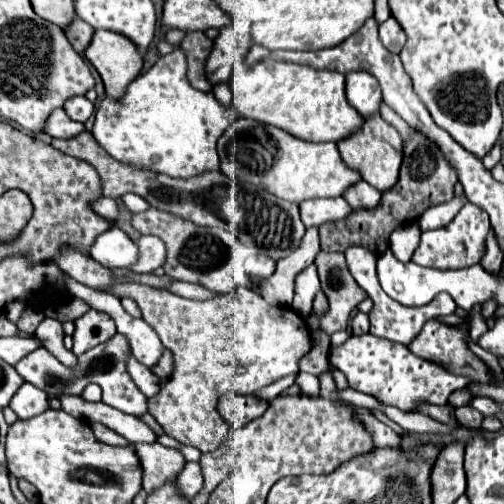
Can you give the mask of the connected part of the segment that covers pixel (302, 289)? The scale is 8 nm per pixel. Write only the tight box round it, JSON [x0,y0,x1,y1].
[292,264,320,318]

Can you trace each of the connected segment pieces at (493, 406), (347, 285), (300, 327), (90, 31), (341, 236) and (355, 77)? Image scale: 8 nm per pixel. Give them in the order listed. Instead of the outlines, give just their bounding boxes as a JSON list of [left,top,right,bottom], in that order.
[[469,397,501,417],[320,254,366,336],[110,280,310,452],[64,18,94,54],[320,134,458,256],[346,72,382,118]]

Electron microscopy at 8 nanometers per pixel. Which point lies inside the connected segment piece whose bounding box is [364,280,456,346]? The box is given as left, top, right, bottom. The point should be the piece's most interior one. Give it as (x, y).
(388, 319)

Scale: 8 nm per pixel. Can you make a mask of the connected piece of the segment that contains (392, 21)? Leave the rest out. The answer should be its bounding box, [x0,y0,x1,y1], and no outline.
[380,18,406,52]

